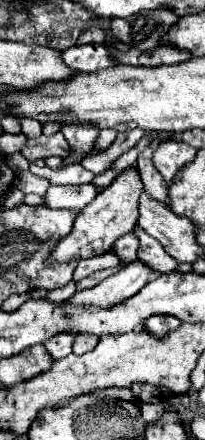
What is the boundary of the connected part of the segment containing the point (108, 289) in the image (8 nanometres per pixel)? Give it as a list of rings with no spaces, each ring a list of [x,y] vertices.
[[[139,259],[121,267],[115,275],[107,277],[97,287],[77,291],[67,303],[69,305],[97,305],[97,307],[111,307],[115,303],[121,303],[135,293],[143,289],[151,281],[155,271],[147,267],[147,263],[141,263]]]

